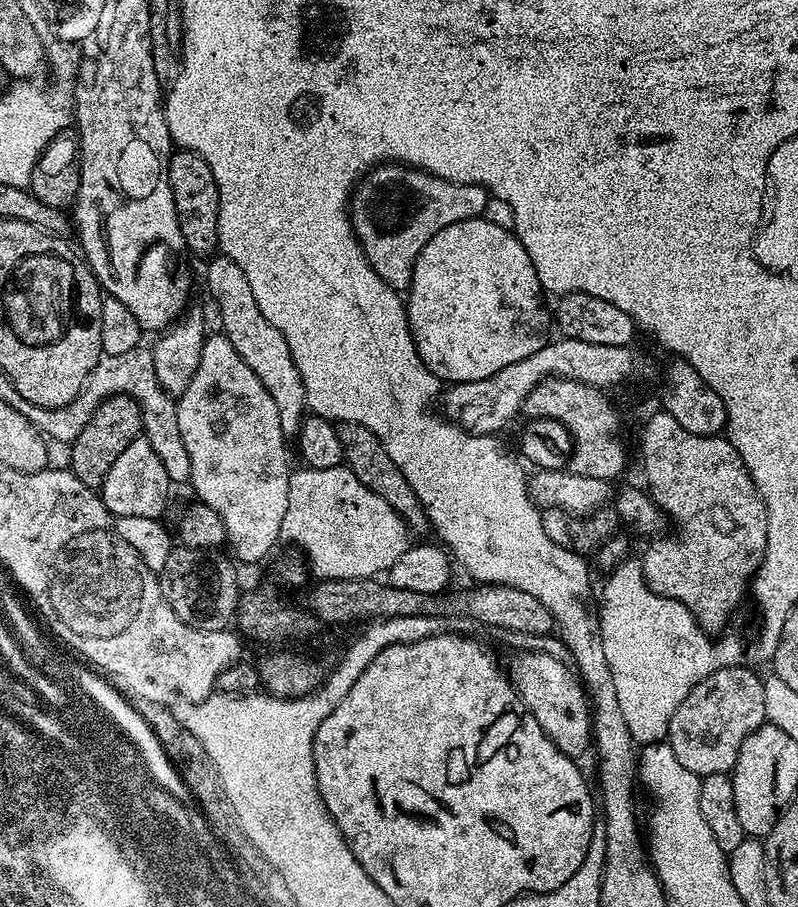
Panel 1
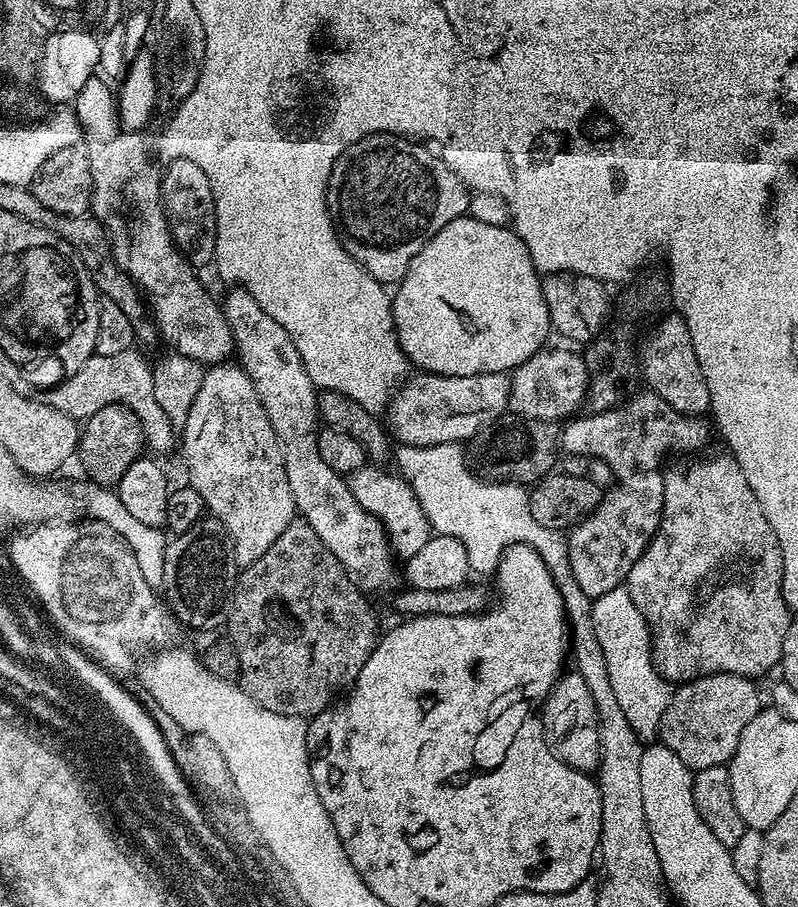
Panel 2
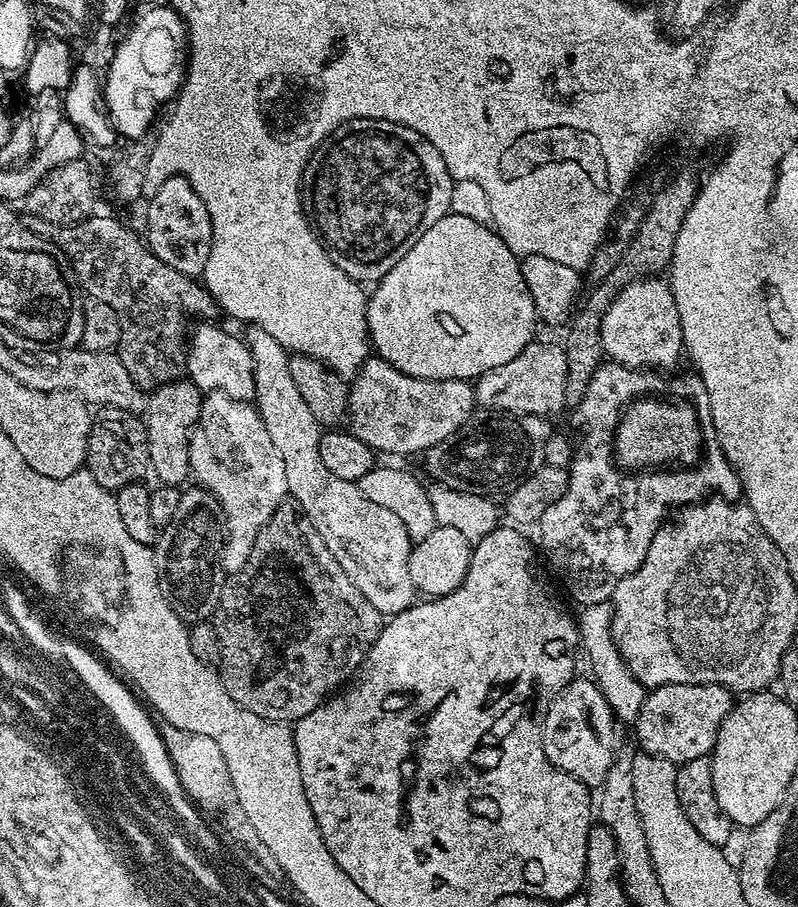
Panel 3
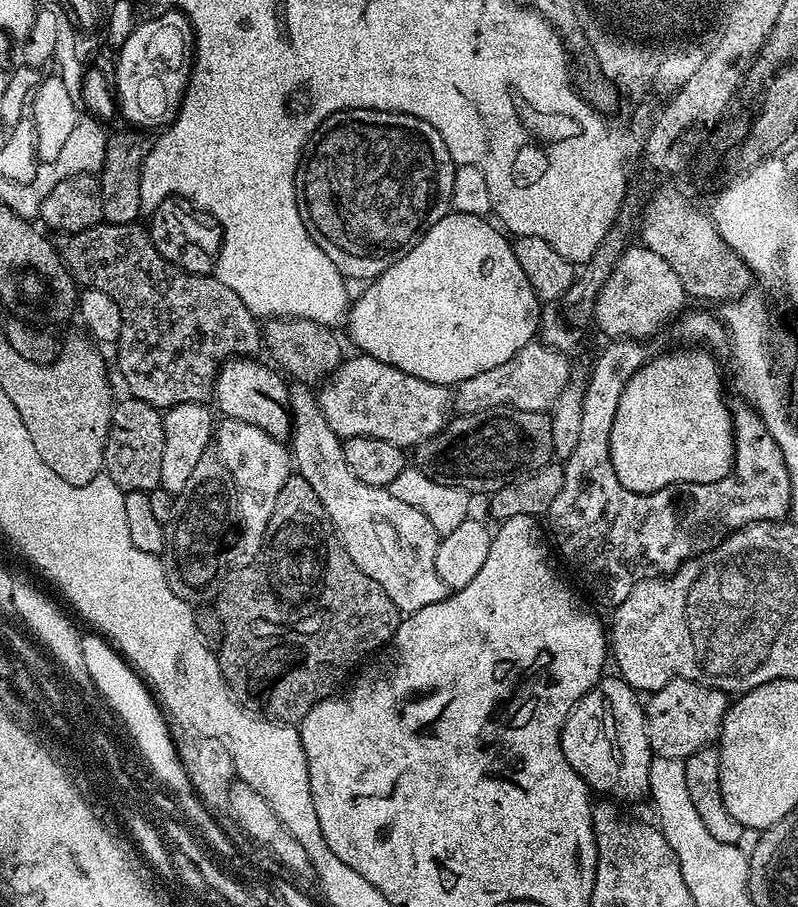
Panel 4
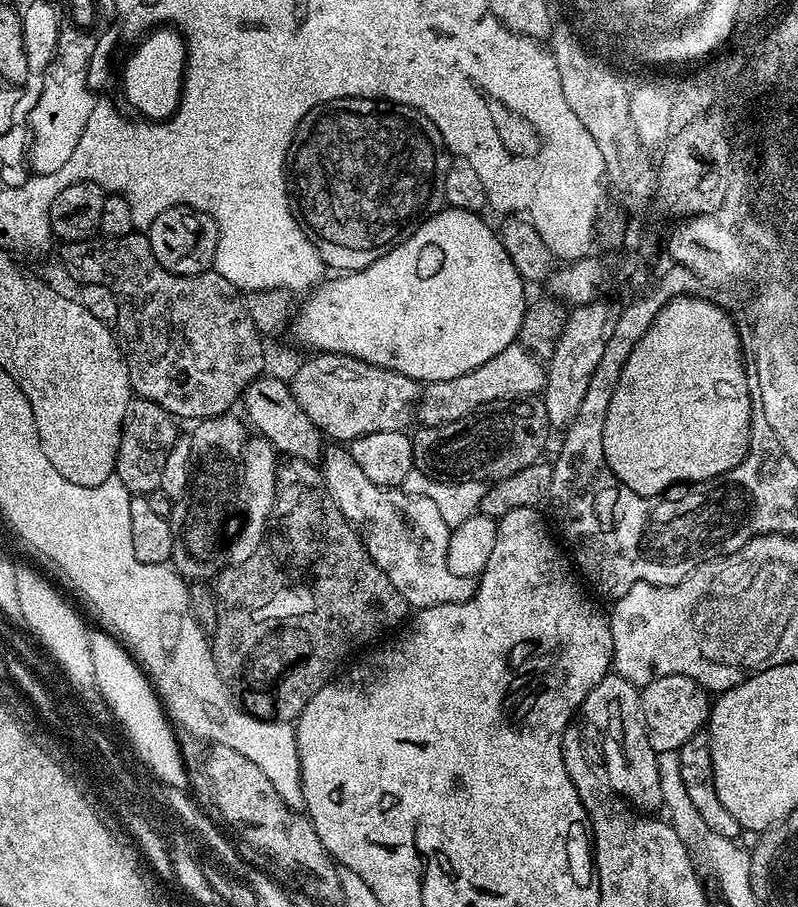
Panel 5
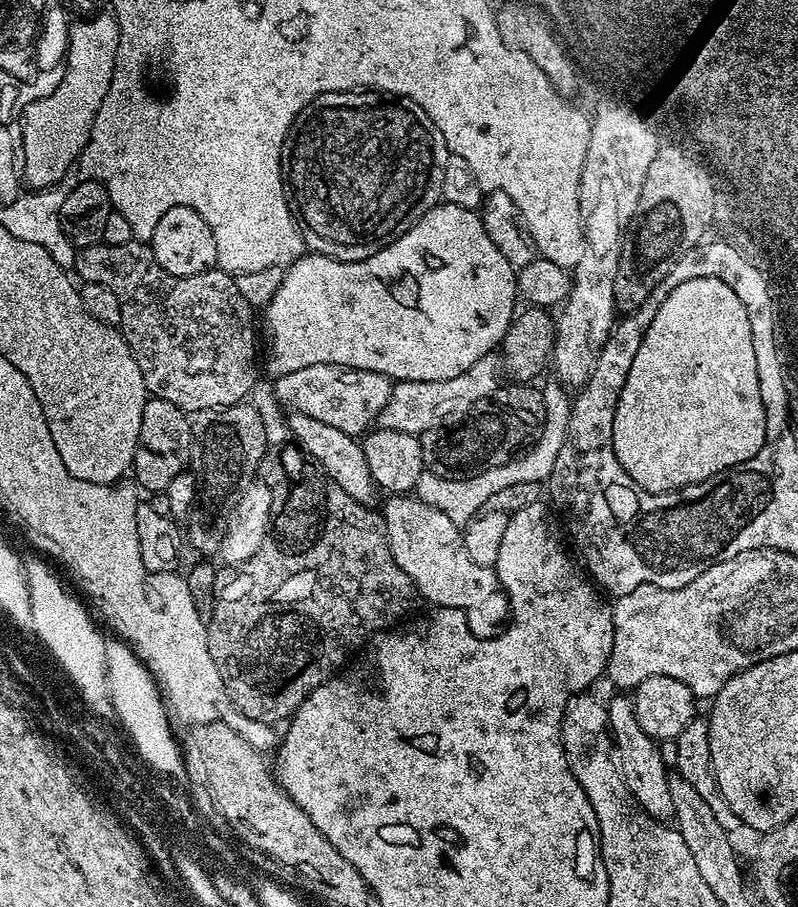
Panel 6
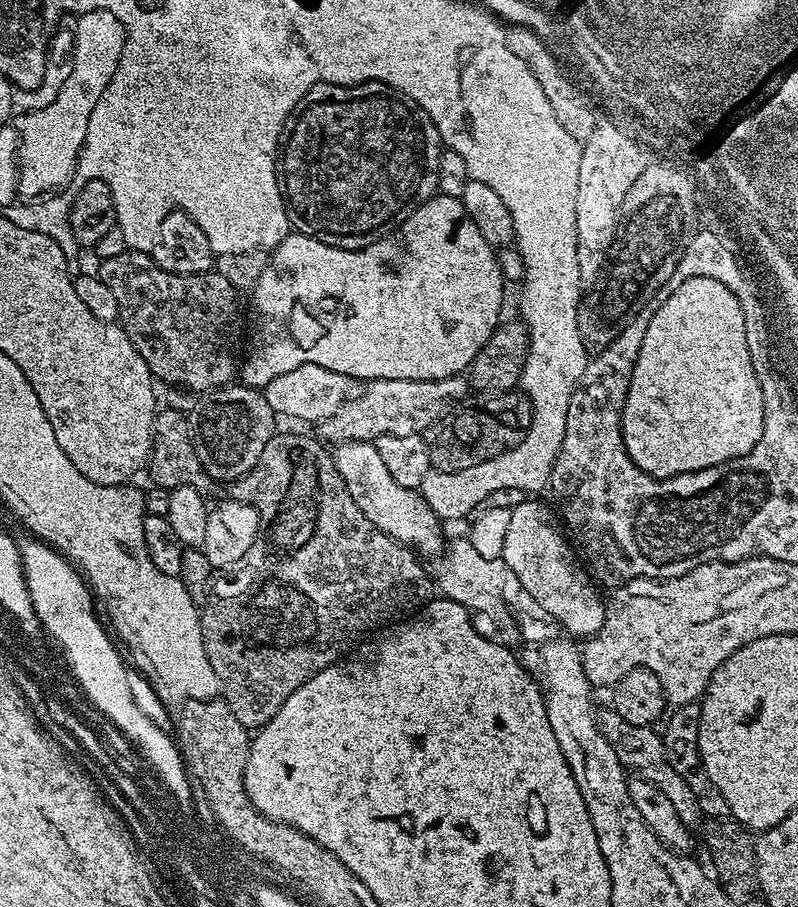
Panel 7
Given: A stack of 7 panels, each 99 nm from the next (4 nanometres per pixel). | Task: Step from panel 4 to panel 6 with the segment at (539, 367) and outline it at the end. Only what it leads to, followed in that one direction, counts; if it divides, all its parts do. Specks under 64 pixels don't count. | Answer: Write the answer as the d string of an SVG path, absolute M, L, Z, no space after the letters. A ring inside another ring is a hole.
M495 351L487 352L474 366L462 370L455 378L442 378L438 382L422 382L421 380L402 380L392 385L392 396L382 406L378 417L381 428L402 430L406 434L419 436L426 430L434 430L443 424L451 424L460 420L478 402L478 398L486 398L501 387L500 372L502 364Z

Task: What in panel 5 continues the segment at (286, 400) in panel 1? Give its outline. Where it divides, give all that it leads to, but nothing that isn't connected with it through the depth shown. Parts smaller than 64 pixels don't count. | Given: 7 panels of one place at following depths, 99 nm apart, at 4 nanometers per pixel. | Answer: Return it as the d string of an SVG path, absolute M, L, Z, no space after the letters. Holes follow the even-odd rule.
M325 447L322 452L322 475L324 485L330 494L330 498L338 506L338 510L352 523L353 528L360 533L364 548L370 554L370 558L390 578L394 590L404 596L404 601L413 609L443 608L445 604L464 604L471 600L476 593L477 581L470 576L450 574L450 566L446 566L446 546L448 545L448 533L450 531L446 518L438 511L438 506L430 502L430 498L411 496L404 492L403 487L379 488L354 462L354 458L348 453L347 447Z

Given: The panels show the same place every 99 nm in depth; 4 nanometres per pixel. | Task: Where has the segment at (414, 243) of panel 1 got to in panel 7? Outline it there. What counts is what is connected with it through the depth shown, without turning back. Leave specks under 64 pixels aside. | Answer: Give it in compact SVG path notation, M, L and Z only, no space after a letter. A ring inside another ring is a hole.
M367 80L365 84L313 84L300 101L292 107L286 118L284 128L280 131L278 149L278 180L282 185L284 202L288 209L288 223L295 231L310 238L318 238L330 246L339 248L365 248L385 235L384 227L393 220L399 222L412 213L417 206L437 195L439 154L442 141L436 124L405 92L399 92L381 80Z

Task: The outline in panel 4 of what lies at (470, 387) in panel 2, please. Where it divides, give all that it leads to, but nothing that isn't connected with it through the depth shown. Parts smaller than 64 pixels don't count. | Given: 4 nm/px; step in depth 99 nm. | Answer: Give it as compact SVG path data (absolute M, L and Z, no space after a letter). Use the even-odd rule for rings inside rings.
M355 355L339 364L332 375L323 381L319 389L321 392L318 392L322 414L336 436L382 438L386 442L394 442L394 446L408 450L438 434L448 423L454 412L454 396L445 385L414 378L414 374L406 374L373 356Z

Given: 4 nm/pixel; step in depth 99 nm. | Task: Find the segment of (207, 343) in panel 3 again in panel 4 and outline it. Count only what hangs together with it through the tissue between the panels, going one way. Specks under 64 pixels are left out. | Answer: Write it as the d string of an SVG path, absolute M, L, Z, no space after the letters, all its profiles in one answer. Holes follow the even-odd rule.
M233 358L220 365L220 373L216 375L215 407L220 407L229 420L250 422L250 426L266 430L266 434L276 440L287 441L292 434L289 385L284 385L285 377L275 367L267 368L258 361L256 358Z

